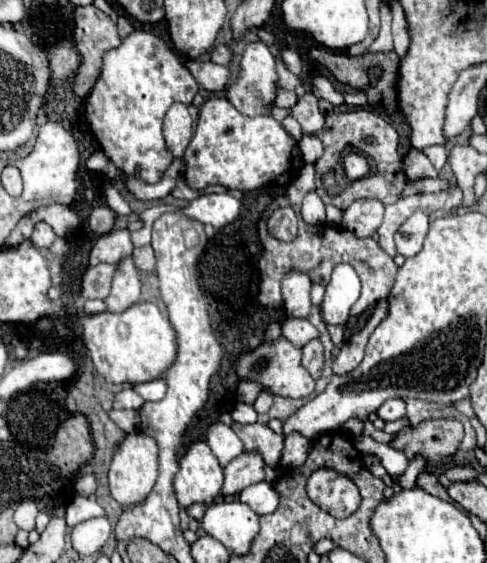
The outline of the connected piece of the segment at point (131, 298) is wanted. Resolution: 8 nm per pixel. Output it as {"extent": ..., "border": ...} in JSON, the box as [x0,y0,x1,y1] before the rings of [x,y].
{"extent":[106,255,142,313],"border":[[[128,255],[116,265],[114,279],[112,279],[112,291],[106,297],[106,309],[116,311],[116,313],[128,309],[140,299],[140,289],[142,289],[140,271],[136,269],[132,255]]]}

